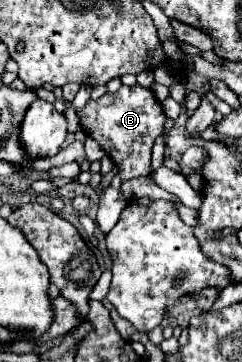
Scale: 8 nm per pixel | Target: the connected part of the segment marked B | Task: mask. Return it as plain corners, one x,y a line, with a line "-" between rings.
139,84
121,86
117,92
107,92
99,100
89,100
81,110
77,110
77,116
81,128
101,144
115,164
119,164
119,176
123,182
151,174
151,148
155,138
163,134
167,118
149,88

